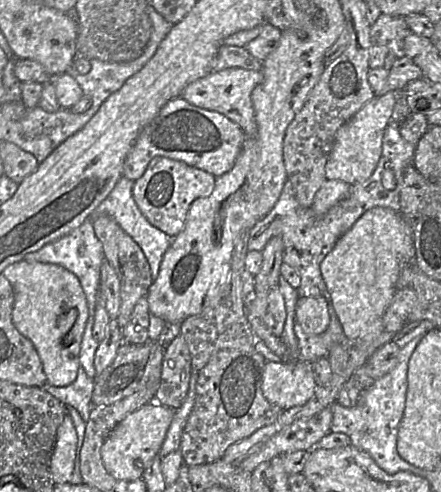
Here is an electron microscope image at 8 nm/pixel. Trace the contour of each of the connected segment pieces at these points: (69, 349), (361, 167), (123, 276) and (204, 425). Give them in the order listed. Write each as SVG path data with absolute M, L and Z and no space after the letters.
M25 259L7 266L2 275L13 287L12 322L33 343L42 362L46 384L64 387L73 383L80 368L80 346L88 320L86 297L78 277L57 264Z
M400 92L376 95L338 129L325 166L327 180L340 180L354 186L372 175L381 158L384 133Z
M98 216L94 222L94 231L103 245L104 259L114 268L120 280L121 304L115 322L124 328L138 300L145 296L151 286L150 265L140 246L111 217Z
M223 349L215 353L199 372L193 408L184 427L179 452L184 465L209 464L221 459L233 443L251 436L258 429L274 423L285 411L267 401L262 382L266 364L270 362L254 349Z

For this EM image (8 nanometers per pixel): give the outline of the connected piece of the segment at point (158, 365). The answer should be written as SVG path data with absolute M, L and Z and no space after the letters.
M152 340L141 345L123 343L112 364L94 377L94 389L91 397L93 408L112 405L146 386L160 386L162 363L167 345Z

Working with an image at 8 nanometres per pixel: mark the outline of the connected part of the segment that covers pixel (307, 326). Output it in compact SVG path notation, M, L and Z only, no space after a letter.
M319 296L300 297L295 308L296 323L305 334L323 333L330 323L326 300Z

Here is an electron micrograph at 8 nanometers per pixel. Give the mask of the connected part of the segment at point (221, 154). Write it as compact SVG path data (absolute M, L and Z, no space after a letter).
M179 96L168 101L142 130L125 160L123 177L136 181L153 158L164 157L220 178L234 167L244 139L243 130L226 116L196 107Z

